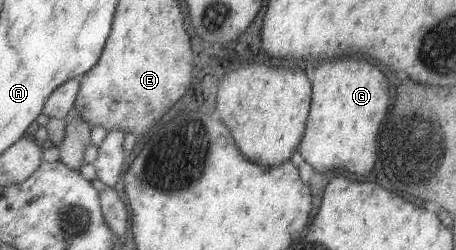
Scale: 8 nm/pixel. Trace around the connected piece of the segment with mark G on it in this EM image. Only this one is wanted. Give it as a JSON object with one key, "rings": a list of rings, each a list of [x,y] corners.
{"rings":[[[353,56],[353,58],[339,58],[339,60],[325,60],[315,70],[315,78],[312,80],[315,96],[312,96],[310,119],[307,125],[306,135],[299,146],[298,152],[306,163],[310,164],[315,173],[323,173],[328,170],[341,169],[353,172],[357,176],[369,174],[369,170],[375,164],[377,158],[377,132],[379,124],[387,112],[389,106],[389,94],[387,94],[387,80],[379,72],[369,58]]]}

